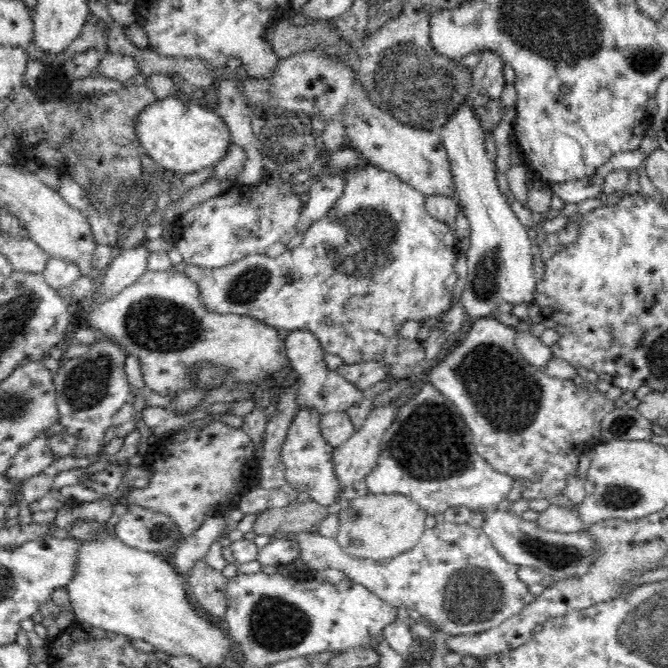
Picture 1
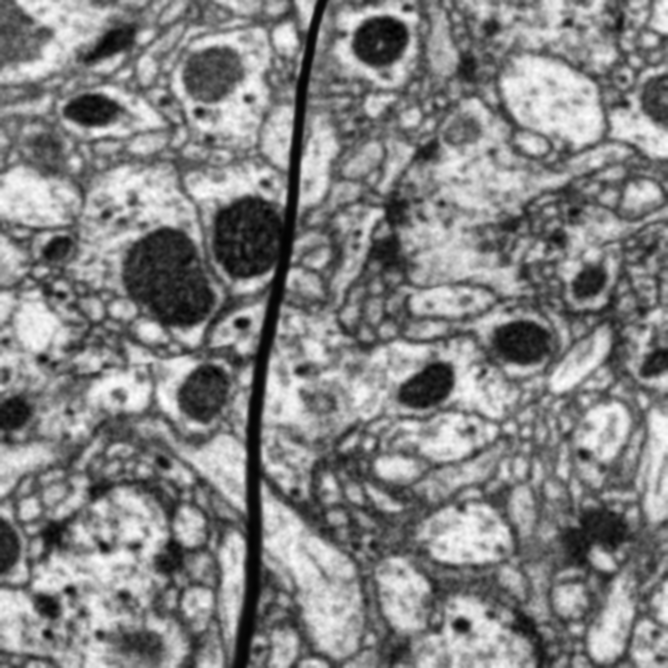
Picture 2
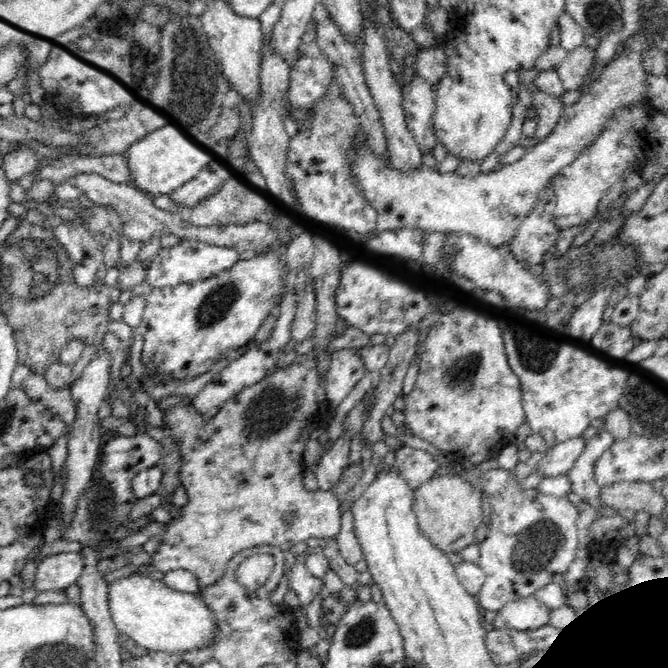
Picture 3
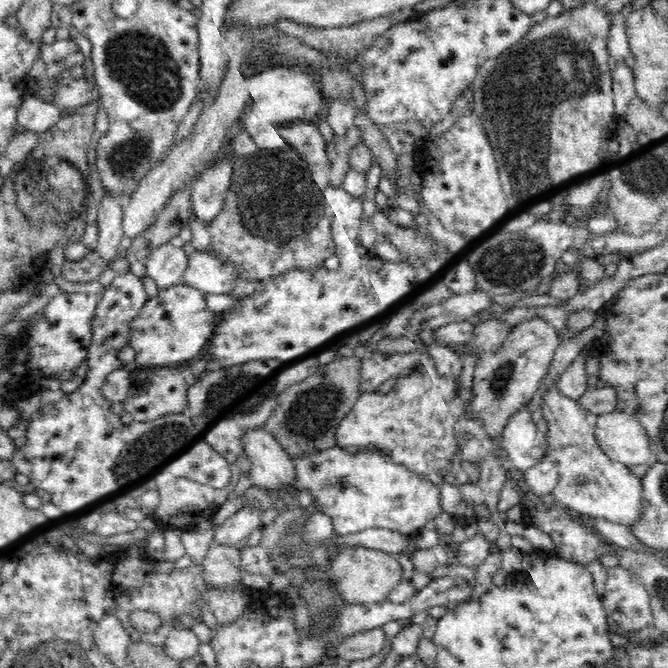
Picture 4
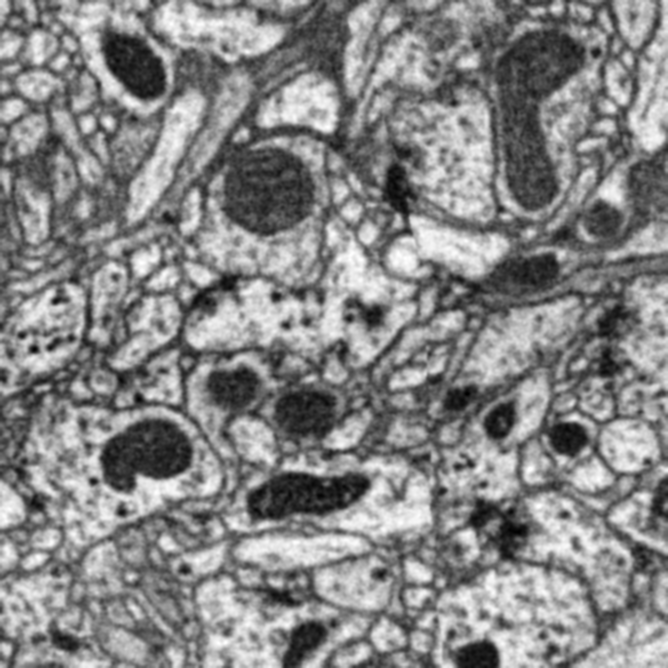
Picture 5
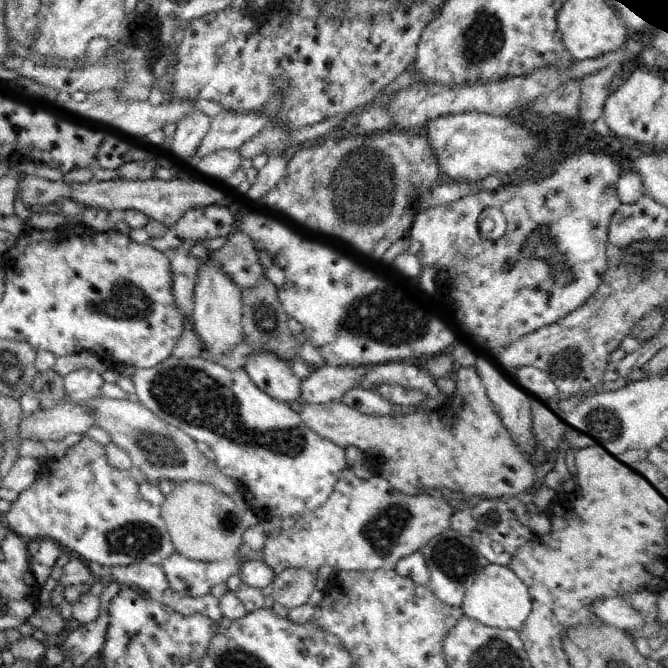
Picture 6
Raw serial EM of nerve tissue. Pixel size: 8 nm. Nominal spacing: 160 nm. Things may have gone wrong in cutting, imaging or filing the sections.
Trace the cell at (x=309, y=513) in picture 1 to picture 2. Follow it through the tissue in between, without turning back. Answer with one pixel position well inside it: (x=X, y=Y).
(x=367, y=156)

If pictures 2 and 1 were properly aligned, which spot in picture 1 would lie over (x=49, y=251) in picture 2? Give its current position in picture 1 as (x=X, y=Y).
(x=620, y=416)

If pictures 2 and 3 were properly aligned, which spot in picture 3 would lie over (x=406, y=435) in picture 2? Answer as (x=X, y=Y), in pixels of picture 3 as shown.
(x=239, y=243)

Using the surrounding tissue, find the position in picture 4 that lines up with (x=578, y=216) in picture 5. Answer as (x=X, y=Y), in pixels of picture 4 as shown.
(x=565, y=201)

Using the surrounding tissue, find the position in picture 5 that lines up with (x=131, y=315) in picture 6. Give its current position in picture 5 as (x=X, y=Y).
(x=166, y=468)

